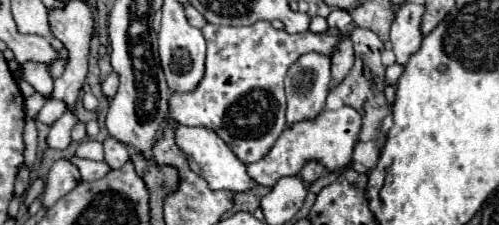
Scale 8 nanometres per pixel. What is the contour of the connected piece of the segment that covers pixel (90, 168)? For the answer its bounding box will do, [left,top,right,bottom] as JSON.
[71,157,111,181]

